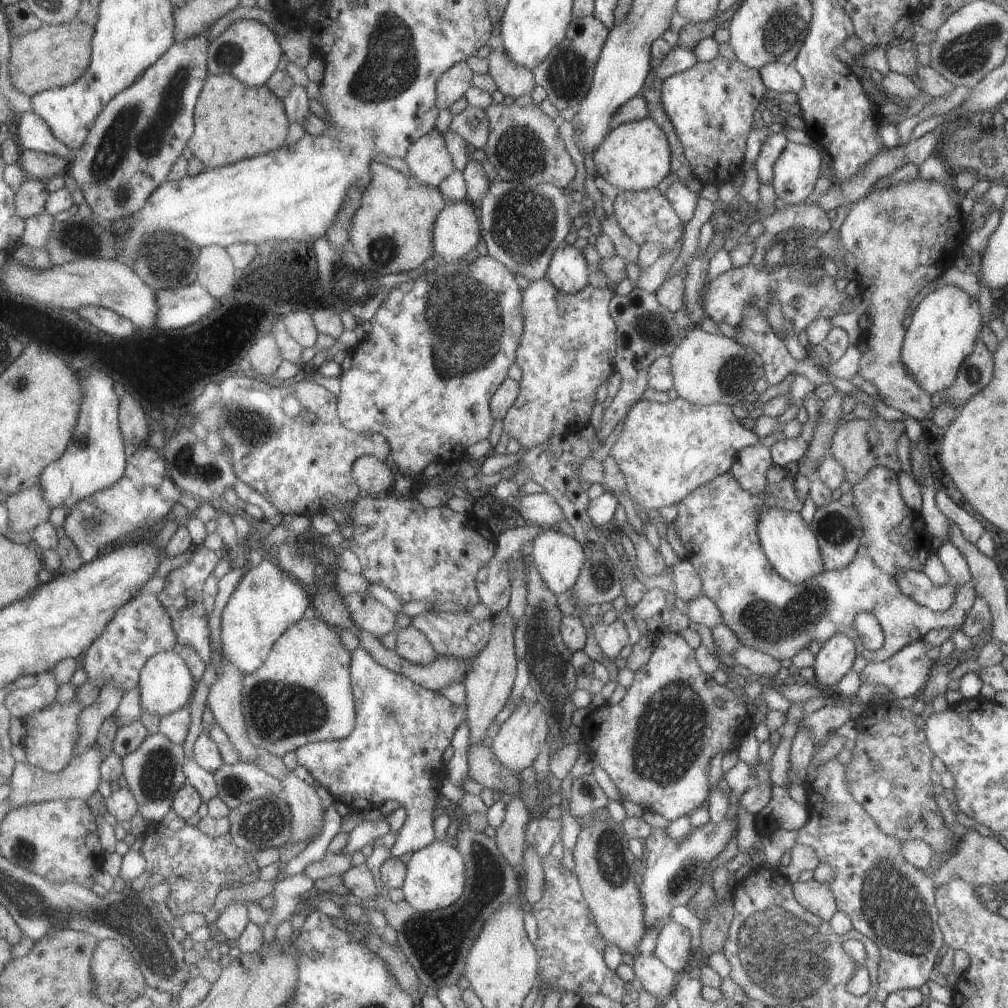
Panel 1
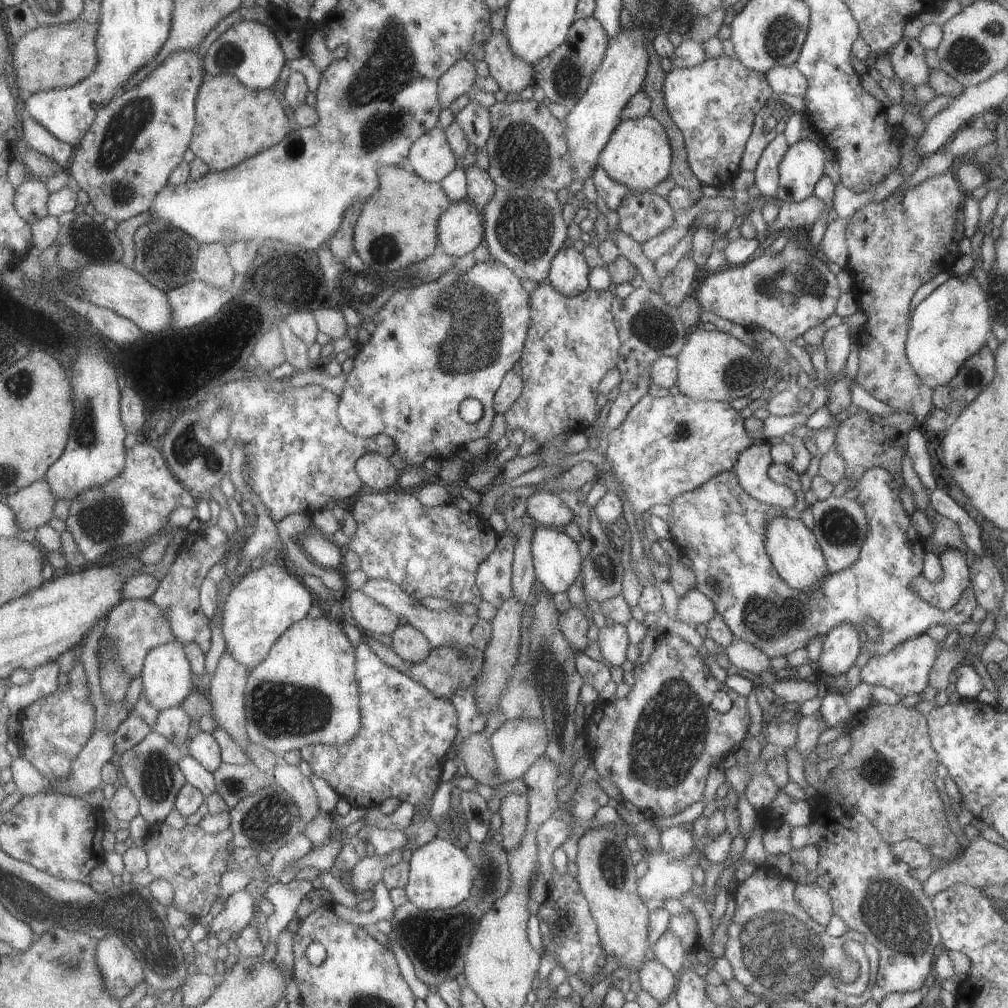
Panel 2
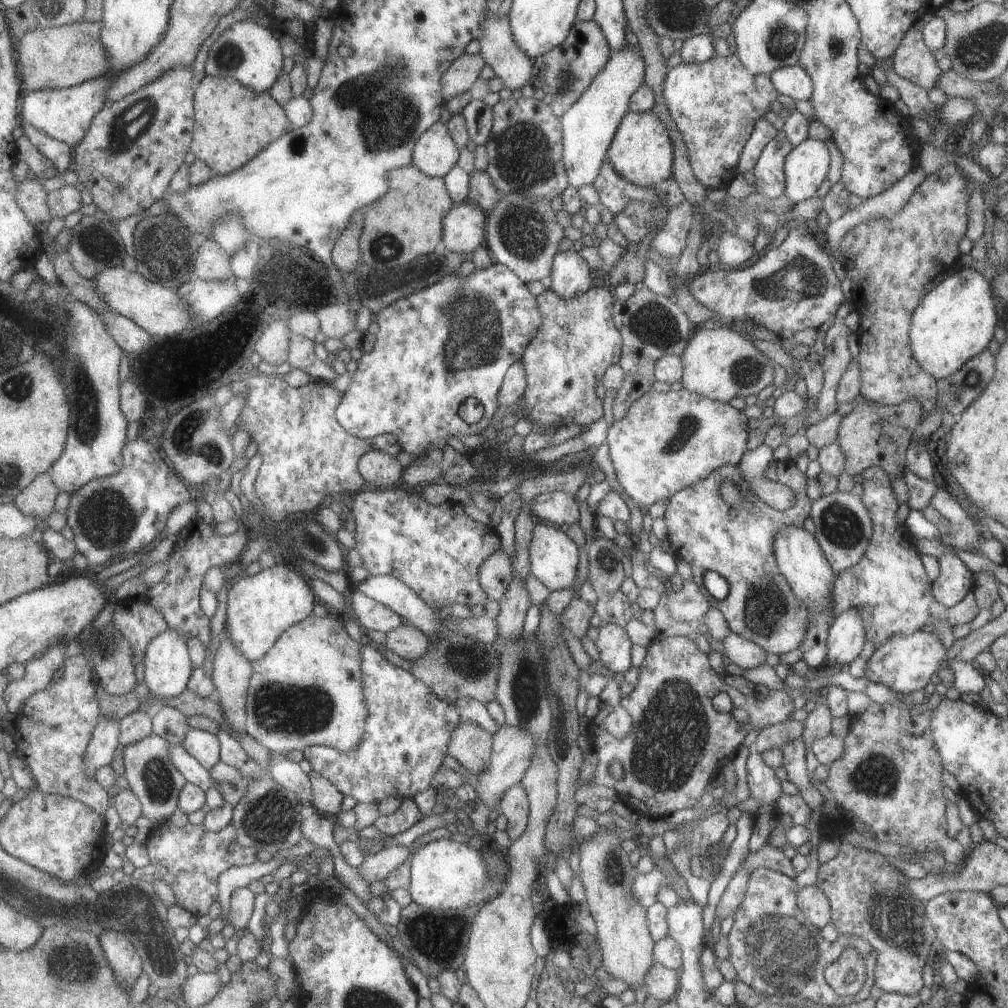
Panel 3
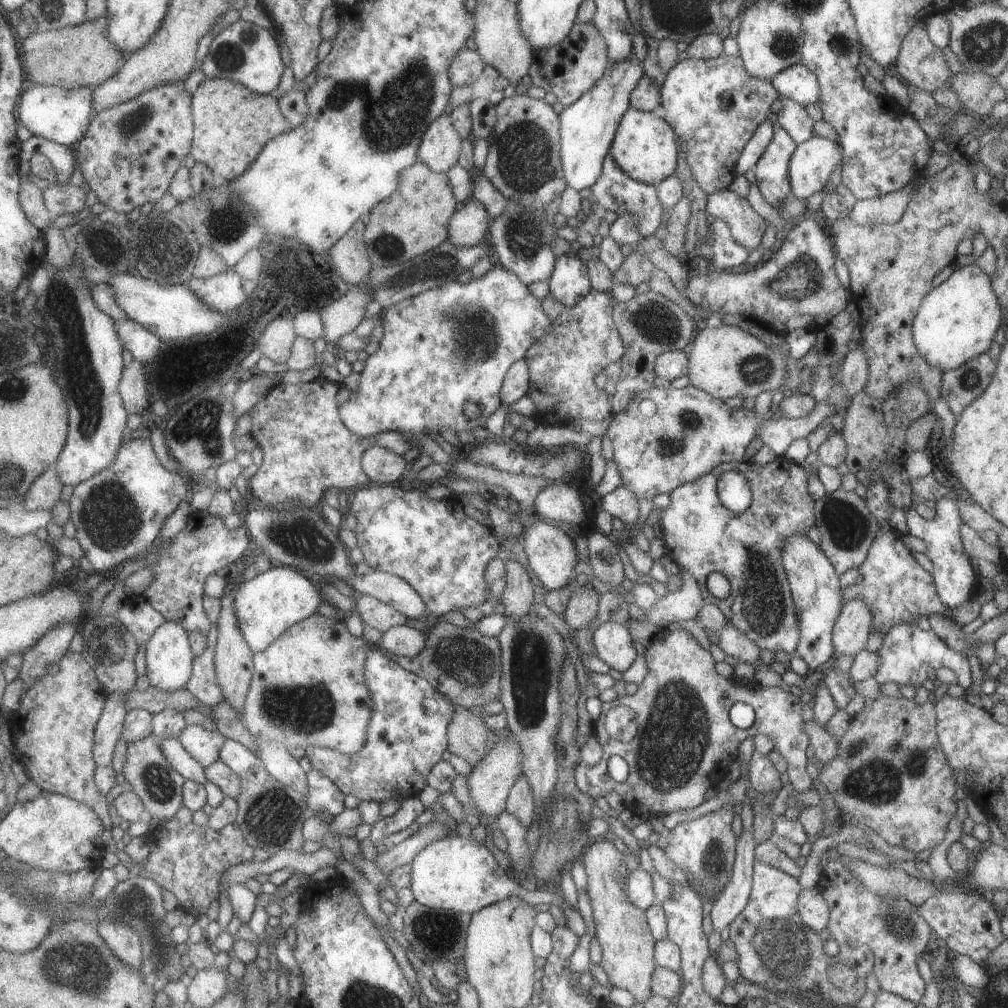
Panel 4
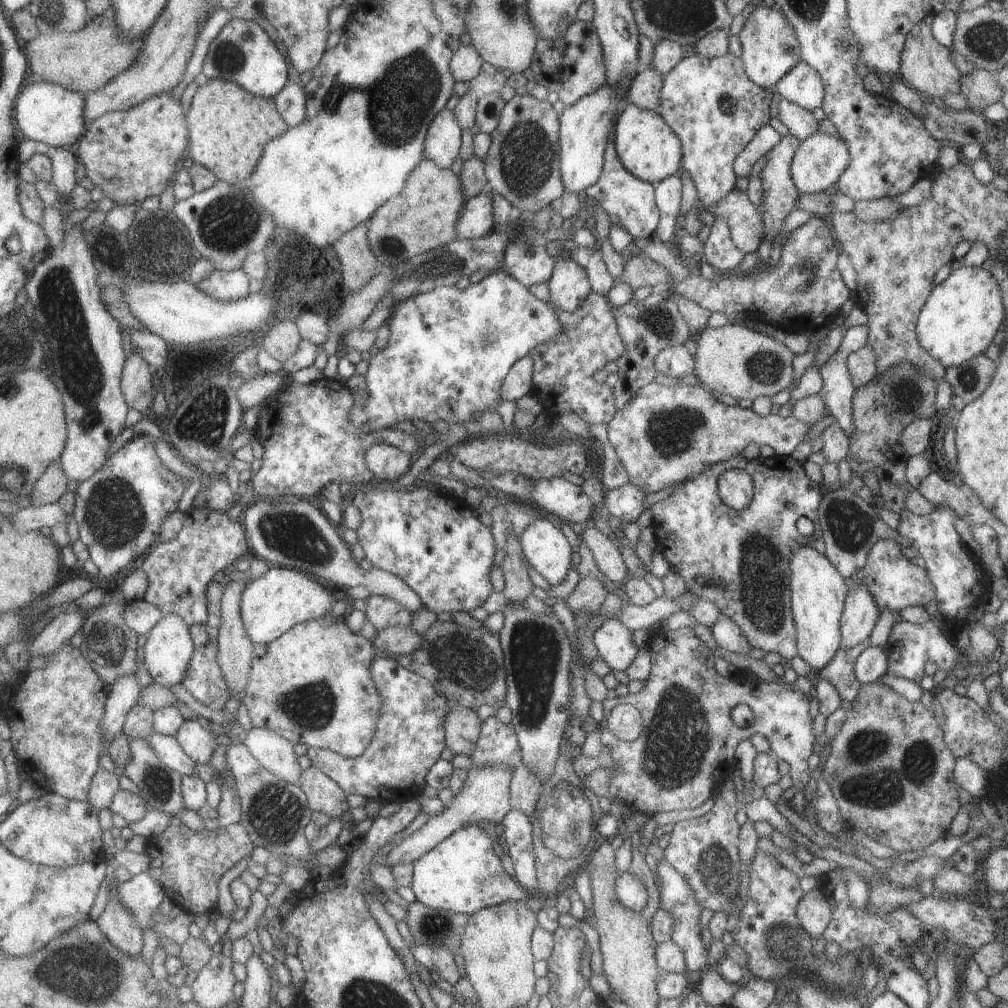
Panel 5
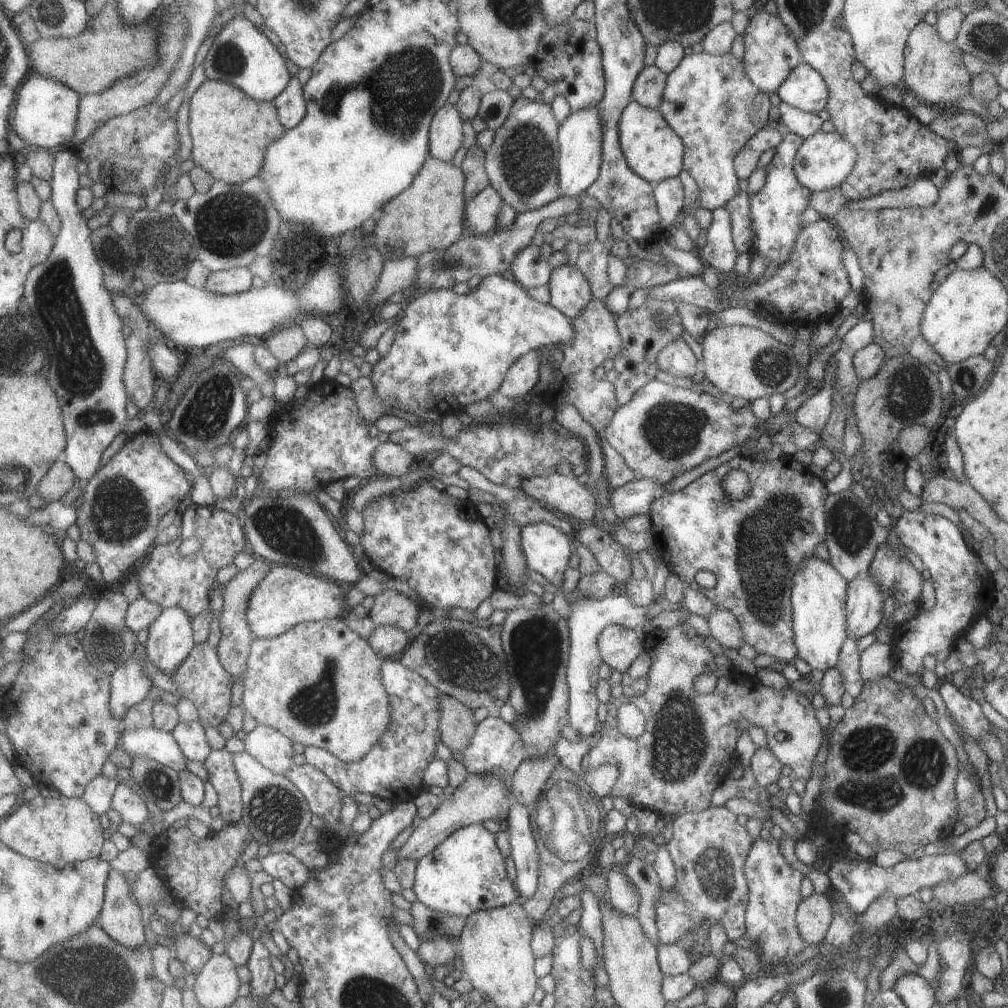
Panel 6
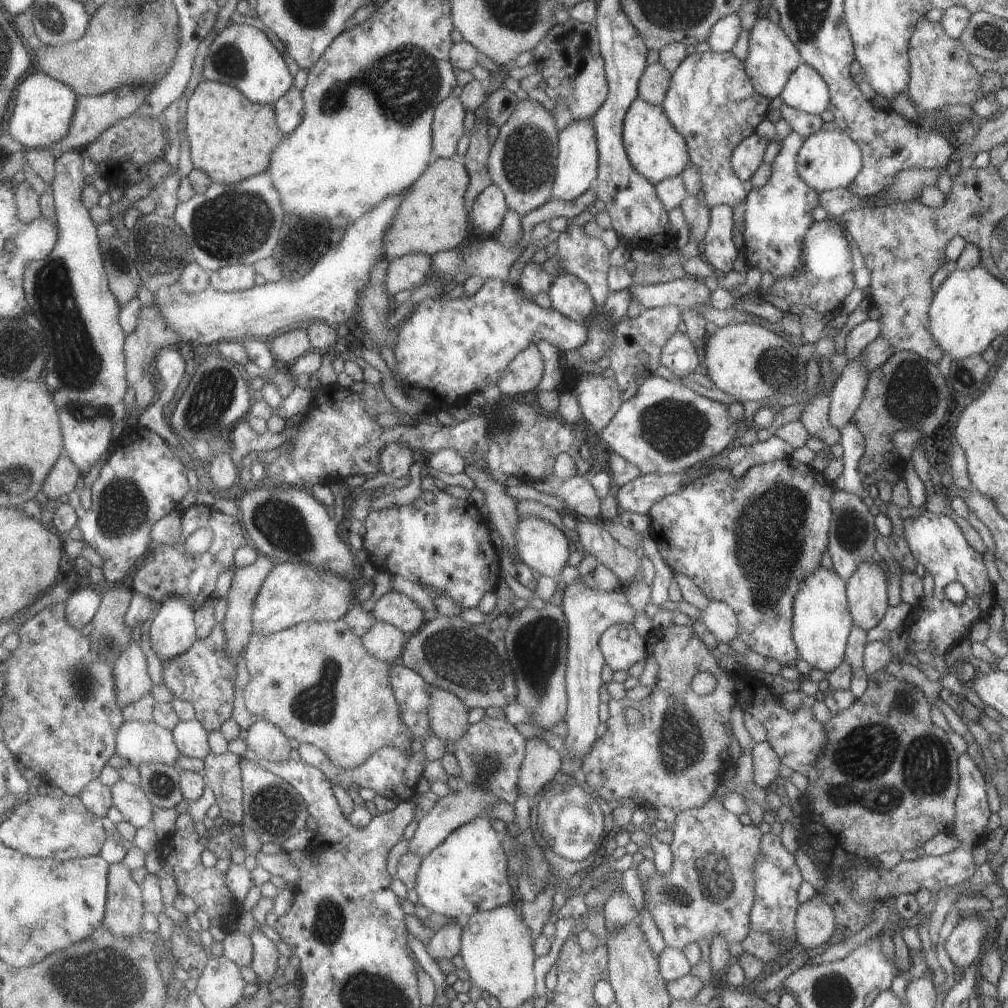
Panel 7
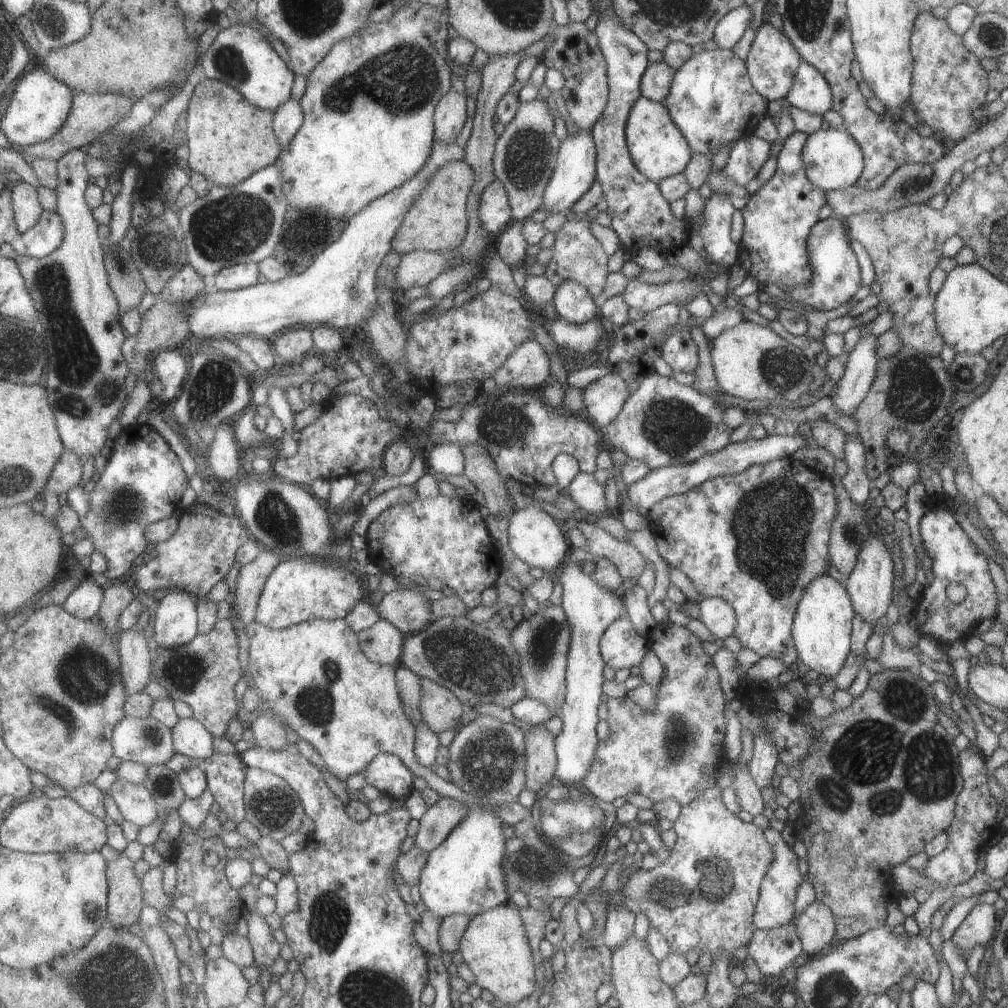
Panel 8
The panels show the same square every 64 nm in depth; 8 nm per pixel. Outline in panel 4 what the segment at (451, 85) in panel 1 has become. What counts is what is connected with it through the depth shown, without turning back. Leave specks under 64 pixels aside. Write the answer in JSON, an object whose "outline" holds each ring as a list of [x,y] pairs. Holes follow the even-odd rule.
{"outline":[[[463,48],[454,59],[450,69],[452,86],[470,86],[473,82],[477,82],[483,75],[485,65],[477,49]]]}

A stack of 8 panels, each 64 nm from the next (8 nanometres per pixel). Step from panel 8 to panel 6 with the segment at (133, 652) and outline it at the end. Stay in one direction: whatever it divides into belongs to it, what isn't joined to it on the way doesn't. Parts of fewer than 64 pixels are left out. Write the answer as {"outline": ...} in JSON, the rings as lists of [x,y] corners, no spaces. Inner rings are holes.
{"outline":[[[134,654],[112,675],[113,695],[111,709],[116,718],[123,719],[129,708],[148,698],[154,688],[143,672],[139,656]]]}

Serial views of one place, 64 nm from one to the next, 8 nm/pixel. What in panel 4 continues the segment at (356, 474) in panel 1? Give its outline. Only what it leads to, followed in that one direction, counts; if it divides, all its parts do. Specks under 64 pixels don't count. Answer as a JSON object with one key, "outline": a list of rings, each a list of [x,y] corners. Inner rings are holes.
{"outline":[[[376,445],[367,450],[362,466],[371,482],[392,485],[403,480],[411,463],[398,453]]]}

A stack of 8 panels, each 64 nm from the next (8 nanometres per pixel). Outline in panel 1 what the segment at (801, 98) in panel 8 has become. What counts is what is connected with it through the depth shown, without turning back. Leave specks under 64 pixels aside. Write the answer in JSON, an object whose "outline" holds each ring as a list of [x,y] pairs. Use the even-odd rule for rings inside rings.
{"outline":[[[771,62],[756,72],[759,74],[763,85],[773,92],[788,92],[797,95],[804,86],[804,81],[791,64]]]}

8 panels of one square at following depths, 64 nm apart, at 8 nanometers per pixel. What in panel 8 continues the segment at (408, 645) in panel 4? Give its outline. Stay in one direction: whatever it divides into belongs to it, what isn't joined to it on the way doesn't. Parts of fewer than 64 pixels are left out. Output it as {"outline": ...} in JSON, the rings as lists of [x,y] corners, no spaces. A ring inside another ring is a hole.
{"outline":[[[380,619],[358,636],[363,653],[372,662],[396,667],[401,664],[407,636],[389,620]]]}

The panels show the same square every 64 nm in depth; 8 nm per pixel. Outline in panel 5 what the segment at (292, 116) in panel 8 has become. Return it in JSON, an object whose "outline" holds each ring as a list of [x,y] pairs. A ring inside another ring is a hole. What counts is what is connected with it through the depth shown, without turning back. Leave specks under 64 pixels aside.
{"outline":[[[290,81],[274,100],[278,104],[279,113],[290,128],[297,127],[306,120],[307,96],[304,88],[301,88],[299,84]]]}

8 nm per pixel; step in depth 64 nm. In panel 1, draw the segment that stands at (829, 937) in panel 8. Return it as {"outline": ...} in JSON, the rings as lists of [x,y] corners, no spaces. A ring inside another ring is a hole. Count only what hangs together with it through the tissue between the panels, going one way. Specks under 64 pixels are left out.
{"outline":[[[813,879],[807,882],[792,884],[795,901],[811,915],[817,916],[821,921],[828,922],[836,912],[834,897],[825,884]]]}

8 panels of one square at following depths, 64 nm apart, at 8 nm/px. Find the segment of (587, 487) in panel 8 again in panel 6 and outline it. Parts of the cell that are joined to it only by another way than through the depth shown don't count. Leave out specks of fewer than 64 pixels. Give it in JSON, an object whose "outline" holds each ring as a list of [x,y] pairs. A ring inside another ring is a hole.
{"outline":[[[554,473],[547,477],[534,477],[522,480],[523,490],[541,504],[547,504],[568,517],[573,517],[576,525],[592,522],[596,503],[587,486],[577,480],[577,476],[565,477]]]}

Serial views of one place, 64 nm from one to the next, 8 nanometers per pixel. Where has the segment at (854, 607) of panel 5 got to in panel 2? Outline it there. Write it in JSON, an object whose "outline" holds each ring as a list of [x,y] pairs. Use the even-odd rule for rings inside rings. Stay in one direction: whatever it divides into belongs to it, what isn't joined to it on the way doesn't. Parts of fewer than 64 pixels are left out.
{"outline":[[[848,621],[837,624],[822,640],[822,650],[814,666],[815,676],[836,676],[855,664],[855,659],[863,650],[862,634]]]}

